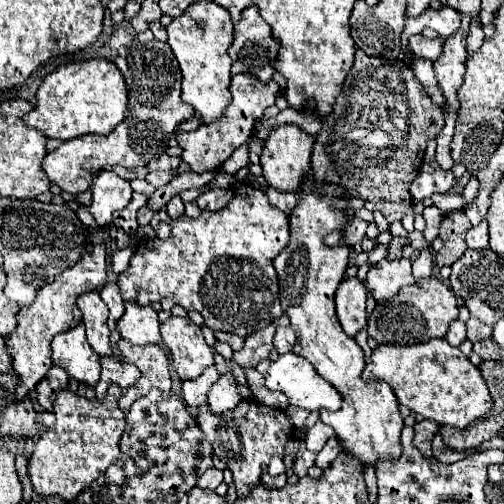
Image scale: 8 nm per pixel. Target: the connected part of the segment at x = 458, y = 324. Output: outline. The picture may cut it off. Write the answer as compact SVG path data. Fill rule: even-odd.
M456 318L452 324L450 324L450 330L446 334L446 340L452 344L452 346L460 346L462 340L466 340L466 328L464 328L464 322L460 318Z

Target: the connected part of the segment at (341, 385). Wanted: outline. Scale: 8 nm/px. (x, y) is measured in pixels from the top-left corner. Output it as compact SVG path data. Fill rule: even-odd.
M306 178L302 196L298 196L300 204L290 216L290 242L274 260L274 268L278 272L282 310L290 316L292 330L298 336L294 354L306 358L316 372L326 378L342 396L342 408L336 412L320 410L320 420L334 428L342 450L366 468L376 466L378 460L400 458L400 432L404 428L404 418L400 414L398 400L386 382L366 383L362 380L362 348L356 344L356 340L346 336L336 318L334 294L344 278L350 248L344 244L330 248L324 244L324 236L350 220L346 218L346 212L350 210L332 208L332 204L340 198L346 198L342 188L322 188L322 192L318 192L318 188L314 188L314 180ZM318 196L330 196L330 200L318 200Z

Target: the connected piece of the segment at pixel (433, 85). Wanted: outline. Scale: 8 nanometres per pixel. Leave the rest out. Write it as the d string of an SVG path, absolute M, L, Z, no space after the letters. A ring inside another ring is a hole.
M414 58L414 60L412 60L412 70L414 70L416 78L422 82L422 86L426 88L428 96L430 96L432 100L436 100L436 104L442 108L446 100L444 100L444 94L440 92L436 74L434 74L434 70L432 70L432 62L430 62L430 60L422 60L422 58Z

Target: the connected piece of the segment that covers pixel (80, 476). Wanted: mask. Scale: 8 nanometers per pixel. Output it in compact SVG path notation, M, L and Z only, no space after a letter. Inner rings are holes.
M110 384L106 398L100 402L96 398L88 400L72 390L62 390L56 400L54 400L54 416L56 416L56 424L52 428L48 428L44 434L40 434L40 438L36 440L34 452L28 460L28 474L30 480L34 484L34 490L42 496L62 496L68 502L76 500L76 496L90 488L90 484L102 476L106 472L106 468L110 464L114 464L120 456L120 436L124 432L124 412L118 408L118 398L120 398L122 388L118 384Z

